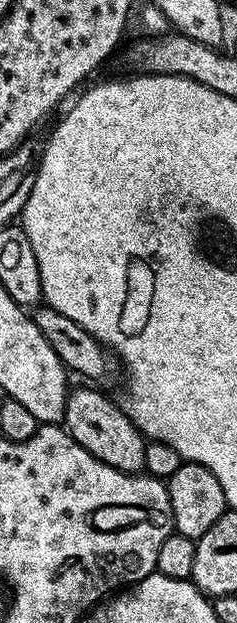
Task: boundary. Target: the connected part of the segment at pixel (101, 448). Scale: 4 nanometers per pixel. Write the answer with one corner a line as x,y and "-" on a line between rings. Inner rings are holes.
83,387
87,388
79,388
76,392
75,389
68,391
67,405
62,418
66,432
82,448
89,450
89,454
93,454
93,458
122,472
142,473
145,469
145,450
148,446
148,441
143,433
137,430
137,426
133,426
131,419
125,415
122,407
116,401
114,404
105,393
95,389
98,387

